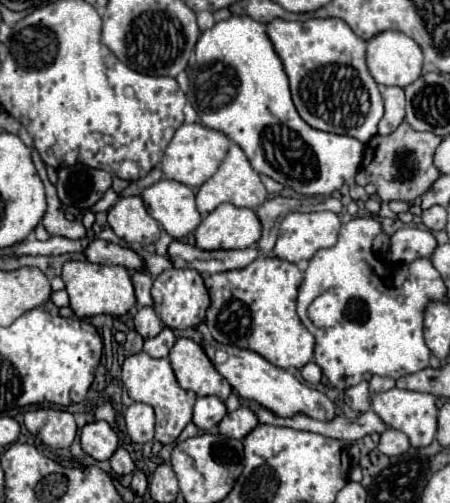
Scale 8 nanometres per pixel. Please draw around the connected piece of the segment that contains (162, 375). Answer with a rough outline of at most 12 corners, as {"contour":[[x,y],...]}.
{"contour":[[130,355],[122,381],[156,411],[156,441],[174,445],[192,421],[196,393],[168,359]]}

